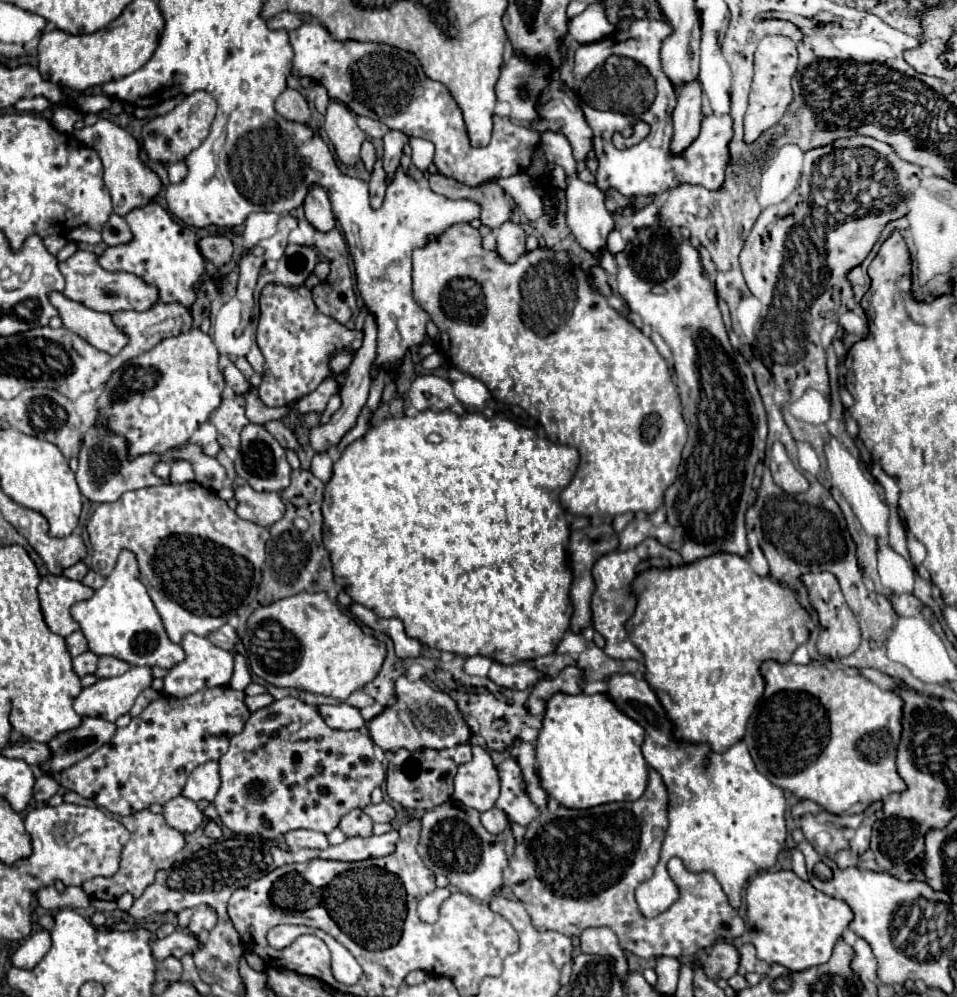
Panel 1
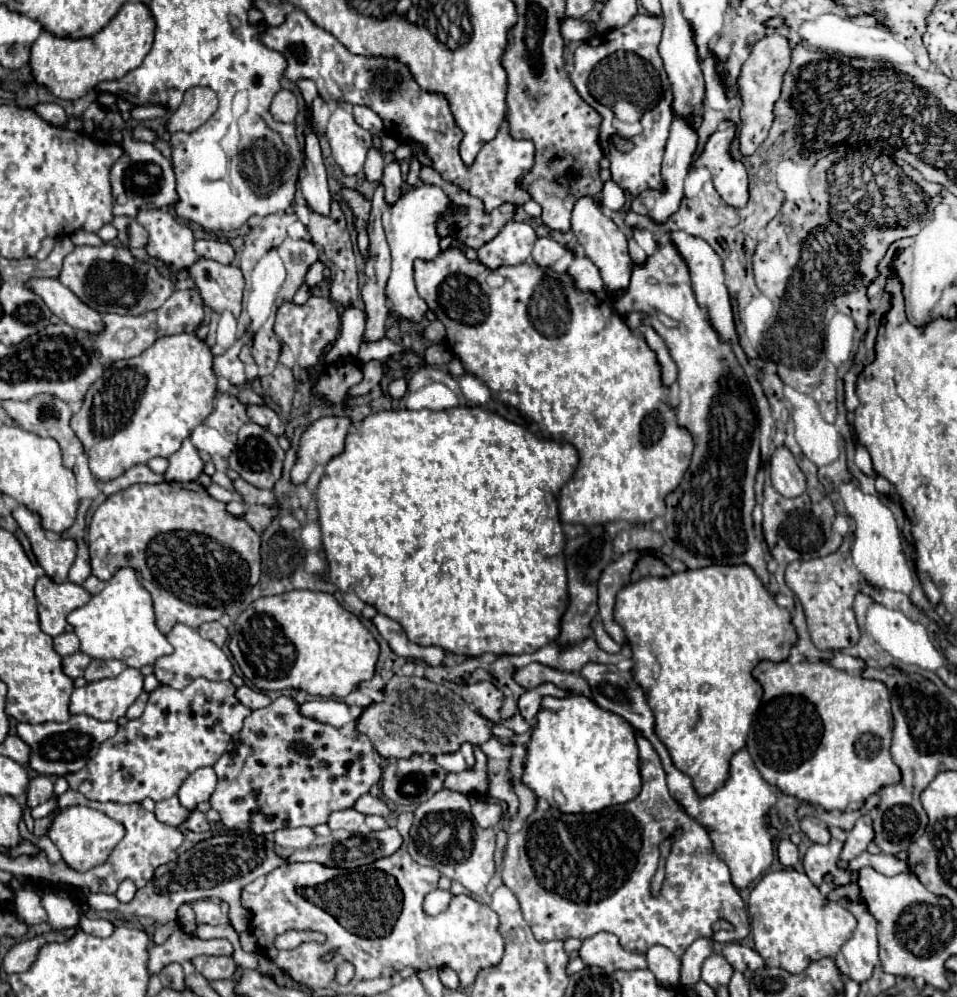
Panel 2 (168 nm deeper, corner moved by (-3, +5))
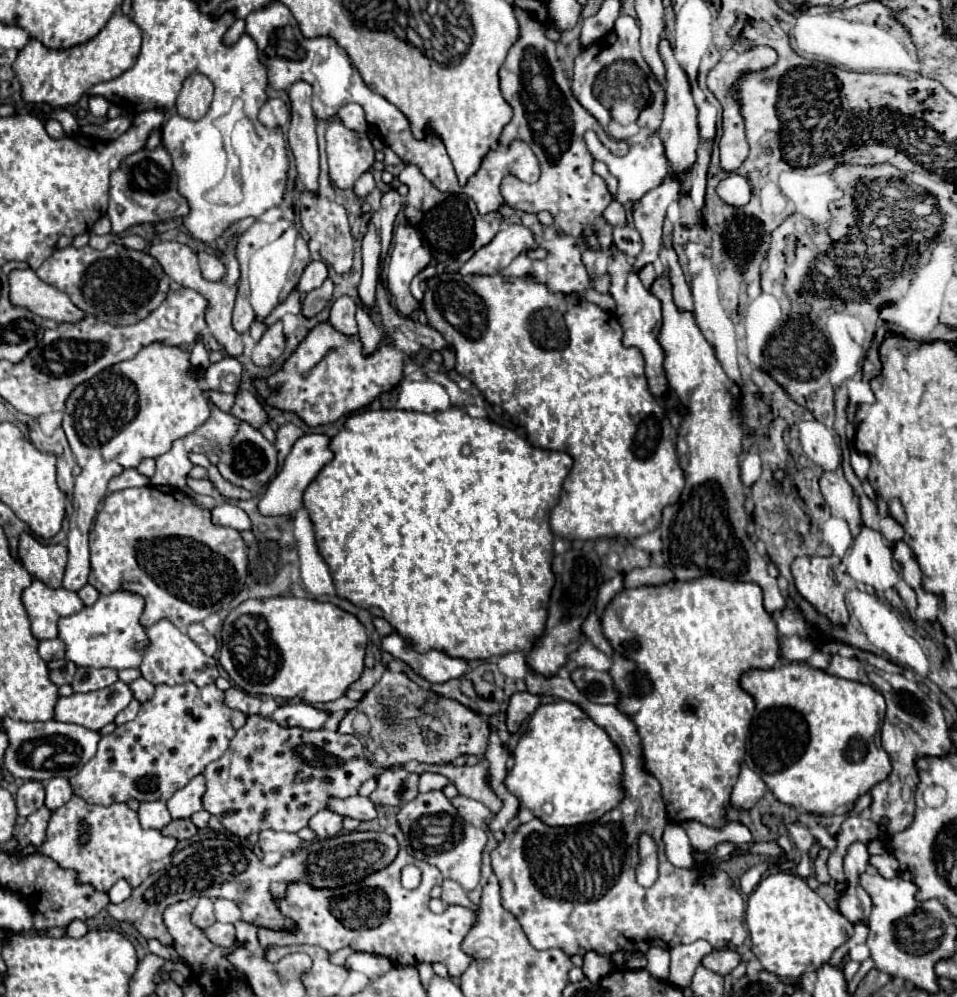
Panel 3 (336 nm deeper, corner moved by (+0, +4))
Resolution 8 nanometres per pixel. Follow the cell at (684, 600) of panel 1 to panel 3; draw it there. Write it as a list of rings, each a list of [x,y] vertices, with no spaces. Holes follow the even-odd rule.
[[[700,576],[696,580],[684,582],[684,580],[672,580],[660,586],[640,586],[640,588],[624,588],[614,596],[610,602],[610,608],[606,606],[602,616],[602,632],[608,638],[608,642],[614,648],[614,664],[610,668],[610,676],[614,676],[614,688],[618,688],[618,694],[622,700],[618,700],[618,708],[632,718],[632,722],[638,728],[638,734],[642,738],[642,752],[646,770],[654,774],[662,784],[662,796],[666,802],[666,810],[672,822],[684,822],[684,820],[698,820],[712,828],[724,826],[724,814],[728,808],[732,786],[738,780],[740,774],[740,762],[744,760],[746,752],[746,734],[749,734],[752,716],[755,711],[754,698],[740,688],[740,676],[750,668],[774,668],[774,664],[780,658],[780,640],[778,630],[772,614],[764,610],[762,604],[762,590],[758,584],[752,582],[732,582],[716,576]]]

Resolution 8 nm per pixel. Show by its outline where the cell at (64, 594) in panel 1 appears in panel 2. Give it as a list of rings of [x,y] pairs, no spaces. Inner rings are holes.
[[[43,575],[35,583],[35,599],[37,599],[41,629],[47,635],[57,637],[73,629],[65,621],[65,617],[73,609],[83,607],[91,599],[91,595],[77,583],[69,583],[69,581],[55,583]]]

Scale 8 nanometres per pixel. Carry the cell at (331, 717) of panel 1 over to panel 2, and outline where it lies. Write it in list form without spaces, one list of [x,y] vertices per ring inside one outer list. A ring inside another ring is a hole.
[[[335,699],[307,701],[307,703],[299,705],[299,711],[301,711],[301,715],[305,715],[309,719],[329,723],[331,727],[337,727],[337,729],[353,721],[353,717],[349,713],[349,707],[343,701],[335,701]]]

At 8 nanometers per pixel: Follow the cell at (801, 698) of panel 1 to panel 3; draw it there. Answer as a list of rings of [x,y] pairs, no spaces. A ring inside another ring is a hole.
[[[784,664],[770,670],[748,670],[740,678],[740,686],[756,702],[746,744],[746,764],[758,772],[780,802],[814,814],[830,815],[844,808],[848,812],[862,794],[890,776],[890,758],[874,740],[884,712],[884,698],[870,684],[844,680],[806,664]]]

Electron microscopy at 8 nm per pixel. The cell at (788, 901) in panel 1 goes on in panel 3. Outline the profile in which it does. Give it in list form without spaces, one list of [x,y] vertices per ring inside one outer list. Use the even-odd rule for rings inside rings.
[[[776,872],[760,880],[746,906],[746,924],[752,938],[752,952],[764,970],[782,980],[796,980],[810,970],[820,970],[832,952],[854,934],[854,926],[810,890],[804,878],[788,872]]]

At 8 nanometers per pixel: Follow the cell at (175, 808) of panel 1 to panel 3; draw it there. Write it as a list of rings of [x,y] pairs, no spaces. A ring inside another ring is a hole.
[[[158,800],[158,802],[142,802],[142,806],[138,808],[138,816],[140,816],[140,824],[144,828],[156,828],[162,830],[166,824],[172,822],[172,816],[166,808],[166,802]]]

